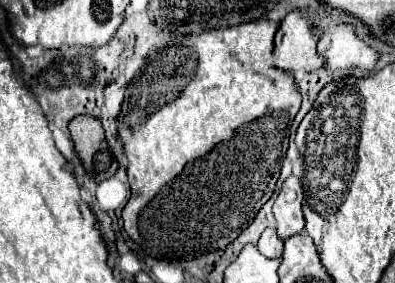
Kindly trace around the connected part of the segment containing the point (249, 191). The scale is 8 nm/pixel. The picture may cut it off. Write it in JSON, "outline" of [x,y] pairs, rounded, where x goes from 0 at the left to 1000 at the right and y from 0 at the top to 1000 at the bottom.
{"outline":[[[635,71],[635,78],[610,78],[595,92],[554,92],[554,99],[514,106],[509,120],[468,127],[448,155],[408,170],[382,212],[372,212],[357,261],[327,297],[316,360],[311,360],[311,389],[306,389],[306,417],[301,417],[301,488],[316,516],[322,565],[327,565],[322,622],[327,622],[327,657],[332,657],[332,700],[316,721],[306,770],[311,770],[316,820],[327,827],[332,848],[342,848],[367,883],[367,898],[382,898],[392,912],[423,912],[433,926],[463,926],[463,919],[473,926],[514,890],[570,876],[641,784],[646,756],[686,700],[686,686],[696,671],[696,643],[706,629],[706,601],[711,601],[722,537],[727,537],[732,445],[762,375],[762,332],[757,332],[757,304],[752,304],[742,261],[722,254],[691,226],[691,134],[696,134],[701,99],[706,99],[706,78],[696,78],[696,71]]]}

